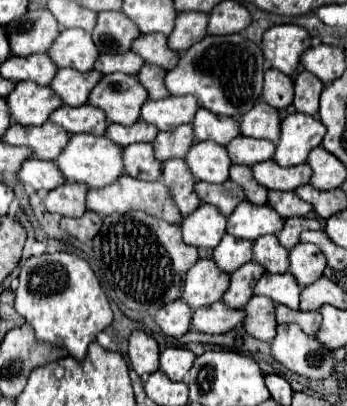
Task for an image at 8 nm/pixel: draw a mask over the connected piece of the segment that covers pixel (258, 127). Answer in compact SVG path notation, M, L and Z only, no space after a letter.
M258 101L244 117L240 117L242 135L256 137L256 139L280 139L280 113L272 105Z

